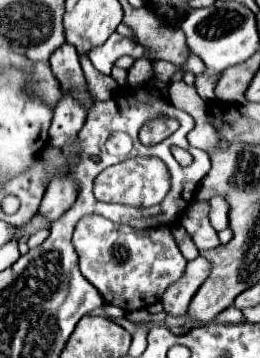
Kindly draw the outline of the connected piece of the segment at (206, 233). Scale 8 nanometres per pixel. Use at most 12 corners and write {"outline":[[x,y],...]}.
{"outline":[[206,200],[192,202],[180,222],[198,250],[220,246],[210,226]]}

